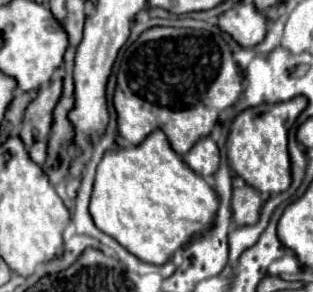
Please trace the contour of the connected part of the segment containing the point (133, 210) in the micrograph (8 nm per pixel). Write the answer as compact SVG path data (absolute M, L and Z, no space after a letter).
M154 131L138 147L108 151L96 171L94 191L90 199L90 215L106 235L114 237L122 247L134 253L138 259L154 265L164 265L178 251L188 247L190 241L214 229L220 197L198 173L194 173L184 159L170 147L164 131Z

